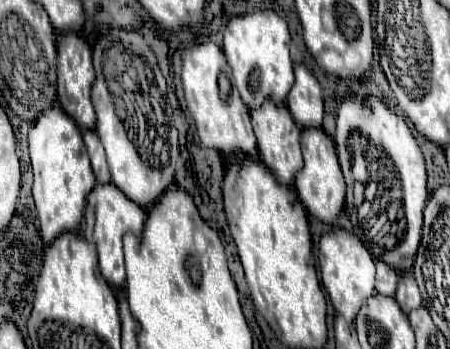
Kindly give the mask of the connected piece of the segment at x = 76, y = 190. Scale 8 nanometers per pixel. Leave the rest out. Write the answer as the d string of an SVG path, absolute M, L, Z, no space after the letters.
M50 107L38 117L34 129L30 129L28 145L34 173L32 197L40 219L40 235L50 243L64 231L78 231L84 217L86 195L96 185L96 179L88 165L88 151L84 149L80 129L60 107Z

